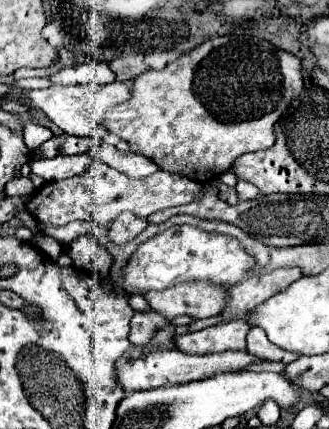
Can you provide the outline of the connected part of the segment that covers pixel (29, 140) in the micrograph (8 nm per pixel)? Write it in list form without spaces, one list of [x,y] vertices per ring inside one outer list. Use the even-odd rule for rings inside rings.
[[[25,123],[25,129],[23,129],[23,141],[25,145],[35,151],[41,143],[45,143],[47,139],[51,139],[53,133],[51,129],[43,127],[43,125],[35,125],[35,123]]]

